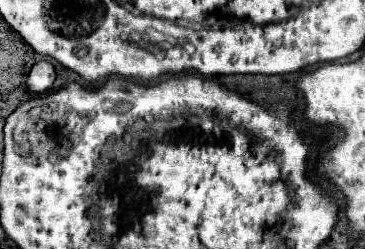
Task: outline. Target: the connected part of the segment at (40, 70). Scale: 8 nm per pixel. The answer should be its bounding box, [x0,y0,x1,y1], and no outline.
[27,61,55,95]

